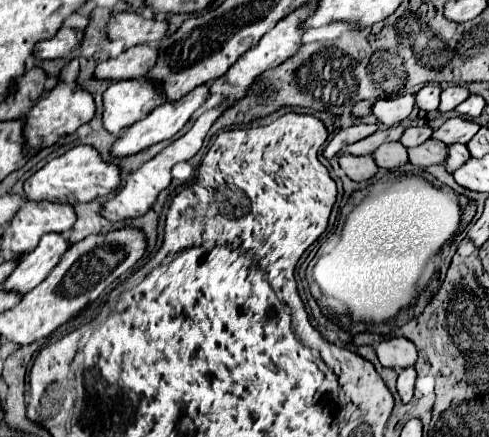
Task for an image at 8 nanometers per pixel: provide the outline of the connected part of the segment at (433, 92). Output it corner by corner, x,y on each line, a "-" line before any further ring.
426,85
416,93
416,105
424,111
436,111
442,89
438,85

